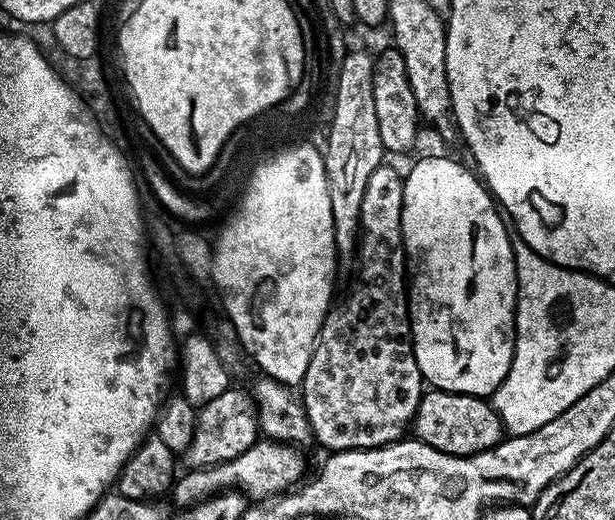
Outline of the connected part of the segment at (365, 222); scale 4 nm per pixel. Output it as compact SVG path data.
M383 162L376 170L372 170L372 178L368 178L364 206L360 206L362 231L356 253L358 277L350 293L342 301L339 299L327 312L326 321L322 323L318 335L318 344L300 385L300 399L313 439L319 440L330 452L383 448L386 444L395 444L407 435L422 401L424 381L420 366L416 366L414 344L410 340L408 273L404 234L400 226L400 214L404 210L403 179L403 173L398 173L390 162Z

